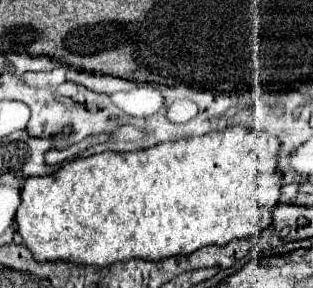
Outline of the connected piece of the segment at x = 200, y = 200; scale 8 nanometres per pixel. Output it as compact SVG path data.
M231 124L225 130L207 132L203 136L187 136L179 140L167 140L153 148L137 150L137 152L101 152L87 158L75 158L69 164L61 166L49 176L37 176L27 178L25 186L21 190L21 206L17 208L17 232L23 238L23 244L33 252L35 260L47 262L47 260L61 260L61 262L73 262L73 264L91 264L91 266L107 266L119 260L131 260L131 258L143 258L143 260L163 260L167 256L179 256L179 254L191 254L203 246L209 244L227 244L237 238L247 238L257 232L263 232L271 226L271 212L279 204L281 198L281 186L283 176L277 164L277 158L281 154L281 142L265 132L249 130L245 124Z

